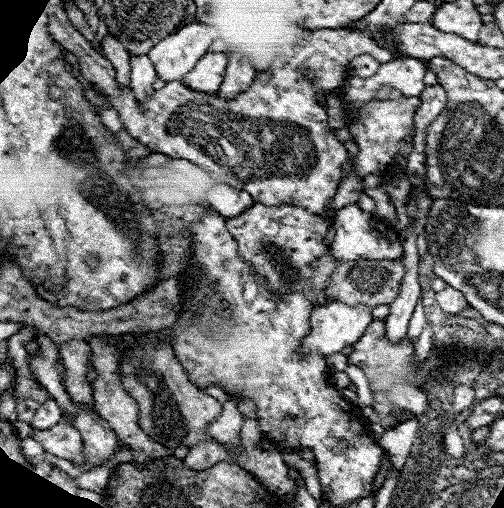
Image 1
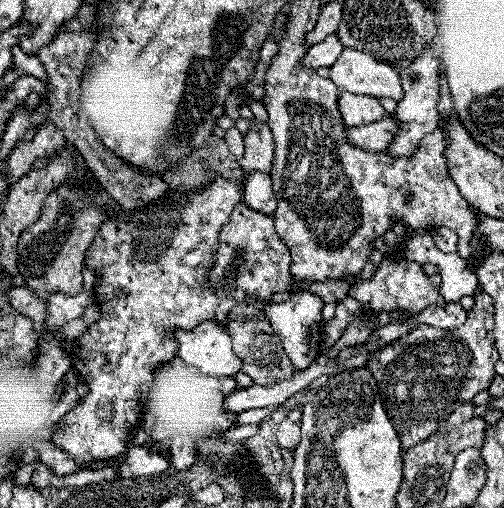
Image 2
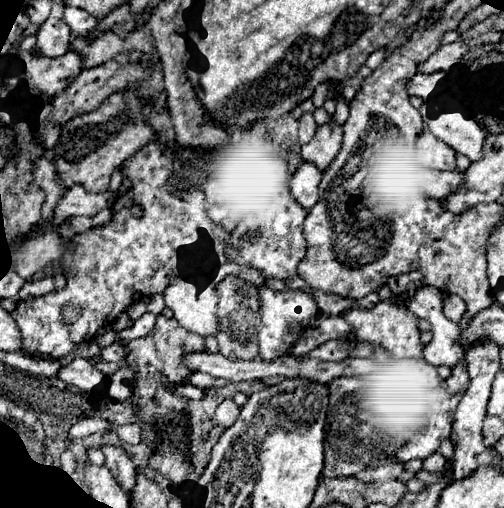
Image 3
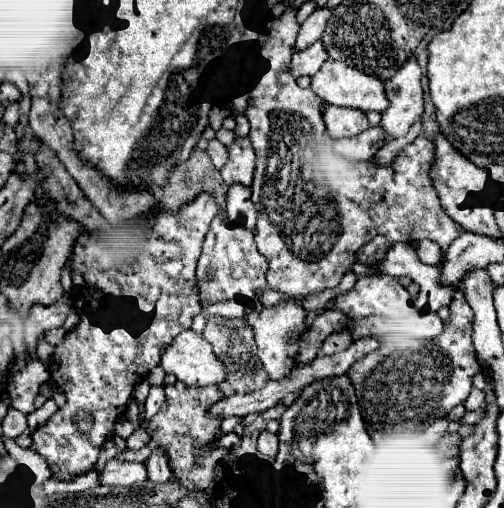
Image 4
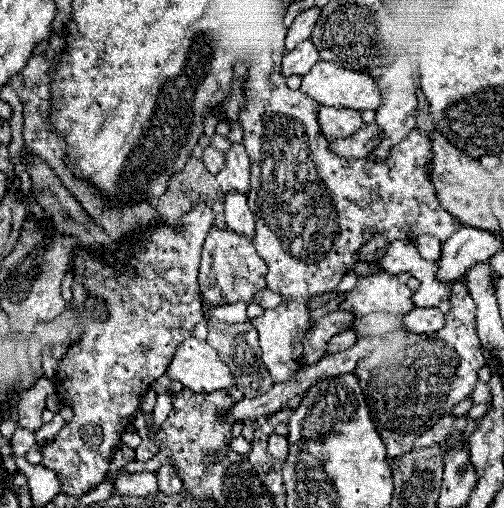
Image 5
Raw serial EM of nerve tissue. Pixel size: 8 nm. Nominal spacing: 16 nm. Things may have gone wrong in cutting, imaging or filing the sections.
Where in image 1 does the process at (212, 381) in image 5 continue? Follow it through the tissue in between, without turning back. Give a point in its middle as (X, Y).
(334, 324)

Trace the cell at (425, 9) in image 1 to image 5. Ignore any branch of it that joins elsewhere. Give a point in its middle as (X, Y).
(502, 265)

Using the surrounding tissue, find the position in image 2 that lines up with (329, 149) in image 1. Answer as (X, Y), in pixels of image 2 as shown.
(355, 252)

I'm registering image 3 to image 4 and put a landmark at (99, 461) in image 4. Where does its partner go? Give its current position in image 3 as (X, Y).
(68, 356)

